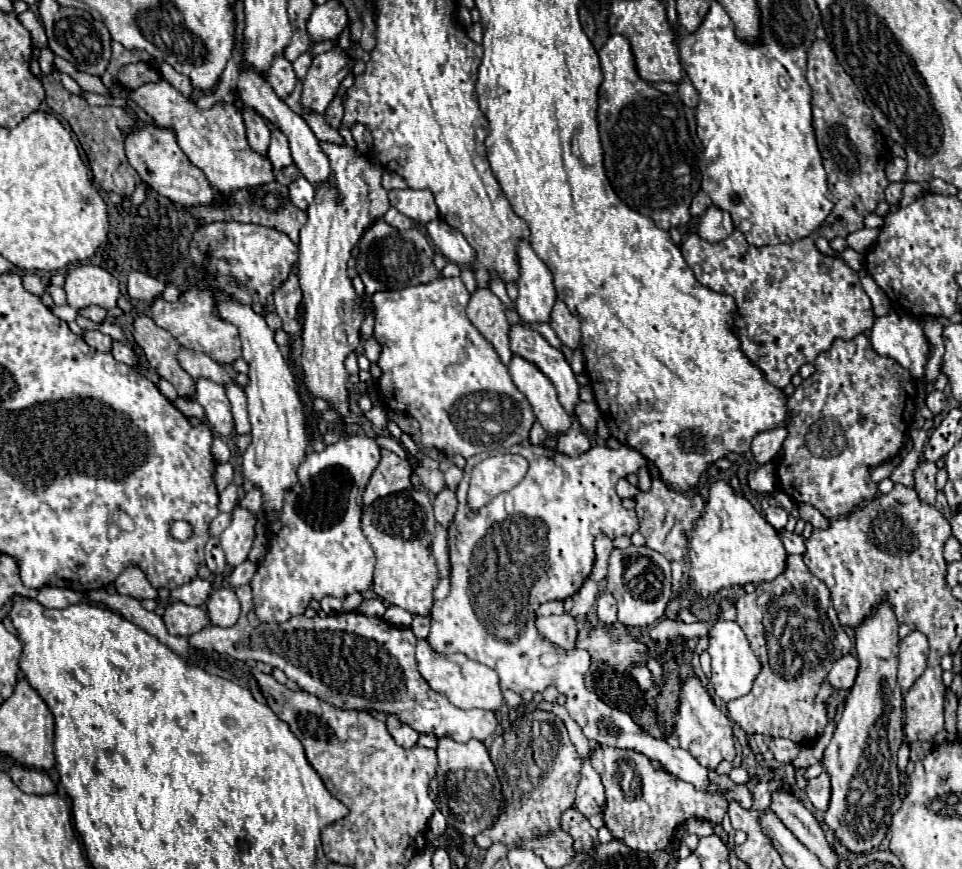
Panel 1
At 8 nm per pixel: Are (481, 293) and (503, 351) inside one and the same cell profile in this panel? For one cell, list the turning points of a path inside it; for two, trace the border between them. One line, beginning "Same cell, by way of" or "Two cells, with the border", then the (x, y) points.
Same cell, by way of (486, 329), (500, 334)

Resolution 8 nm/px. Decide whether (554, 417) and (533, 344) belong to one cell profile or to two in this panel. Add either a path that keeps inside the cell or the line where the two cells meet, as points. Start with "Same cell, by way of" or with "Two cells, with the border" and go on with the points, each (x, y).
Two cells, with the border (513, 354), (520, 355), (522, 358), (533, 362), (548, 376), (556, 389), (562, 408), (574, 420)

